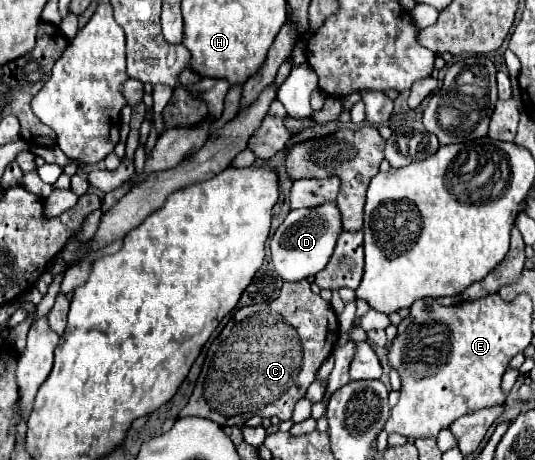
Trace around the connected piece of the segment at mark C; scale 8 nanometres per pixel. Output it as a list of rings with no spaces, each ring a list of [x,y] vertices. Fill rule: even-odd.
[[[299,280],[299,282],[293,282],[293,284],[285,282],[283,288],[281,288],[279,298],[273,300],[271,304],[253,304],[253,306],[245,306],[245,308],[235,310],[235,312],[229,316],[229,320],[227,320],[227,324],[223,326],[223,330],[219,332],[219,336],[211,342],[209,352],[207,352],[207,358],[205,358],[205,364],[203,364],[203,370],[201,370],[199,380],[197,380],[197,384],[195,384],[195,390],[193,390],[193,394],[191,394],[191,398],[189,398],[189,402],[187,402],[187,406],[179,412],[179,416],[183,416],[183,418],[185,418],[185,416],[209,418],[209,420],[217,422],[219,426],[243,426],[245,420],[249,420],[251,416],[261,416],[261,418],[279,416],[279,420],[291,420],[293,408],[295,408],[295,404],[305,396],[307,388],[309,388],[311,382],[315,380],[317,368],[323,364],[323,360],[327,360],[327,358],[331,356],[333,346],[335,346],[335,340],[337,340],[337,334],[339,334],[337,330],[339,330],[339,322],[337,322],[337,316],[335,316],[331,304],[325,302],[321,296],[313,294],[307,280]]]

